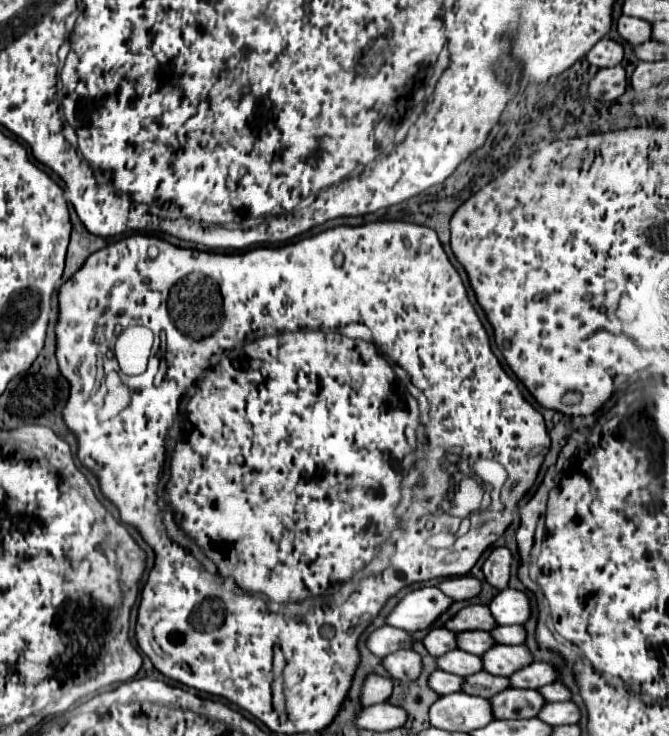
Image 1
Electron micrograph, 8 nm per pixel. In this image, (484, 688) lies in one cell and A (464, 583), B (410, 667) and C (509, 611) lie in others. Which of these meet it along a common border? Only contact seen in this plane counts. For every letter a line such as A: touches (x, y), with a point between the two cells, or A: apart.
A: apart
B: apart
C: apart

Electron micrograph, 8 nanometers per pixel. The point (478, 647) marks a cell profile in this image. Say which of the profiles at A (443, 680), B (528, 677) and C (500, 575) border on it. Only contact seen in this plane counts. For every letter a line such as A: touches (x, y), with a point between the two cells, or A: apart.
A: apart
B: apart
C: apart

